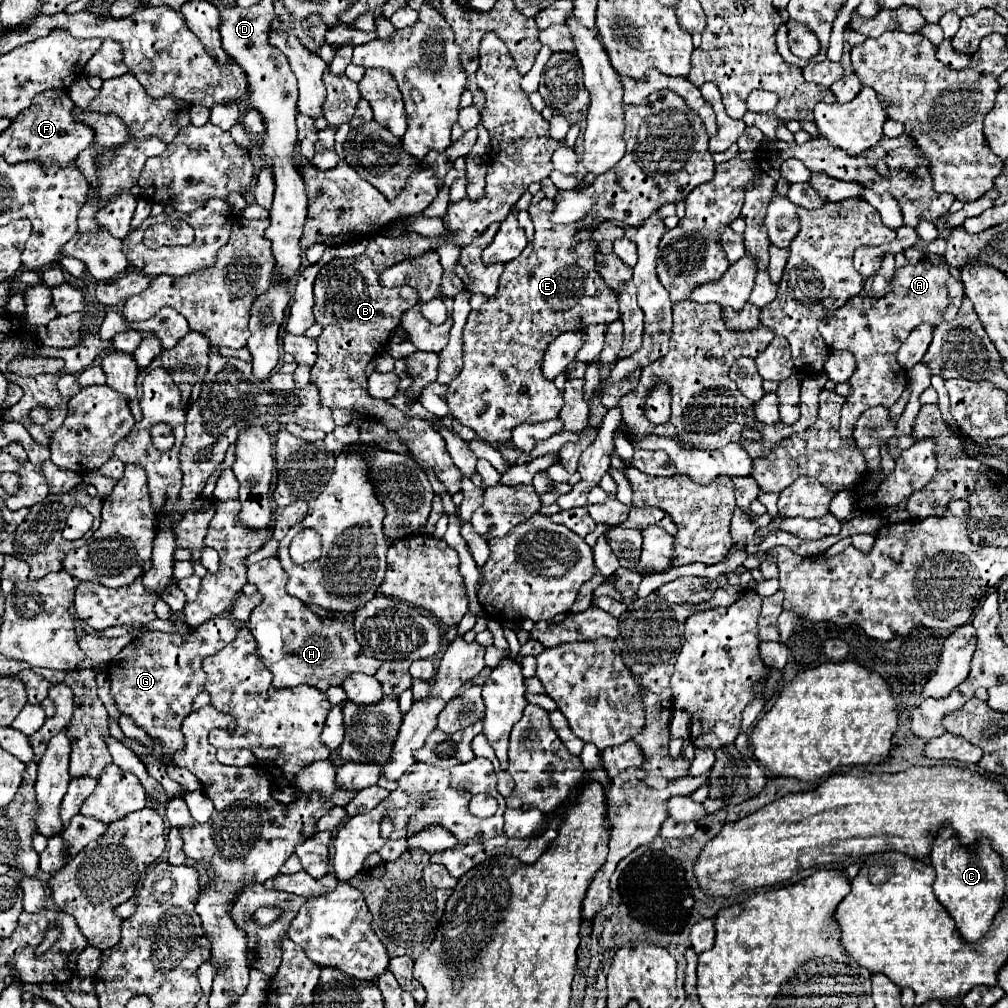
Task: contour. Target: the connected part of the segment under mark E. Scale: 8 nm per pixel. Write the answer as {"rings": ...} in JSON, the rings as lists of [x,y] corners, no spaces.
{"rings":[[[542,199],[538,205],[530,205],[528,213],[534,221],[536,235],[534,241],[514,261],[506,263],[506,269],[500,277],[500,287],[494,297],[490,297],[478,311],[470,311],[466,327],[462,331],[464,343],[464,367],[460,375],[448,385],[446,401],[452,415],[474,429],[476,435],[486,443],[508,443],[512,427],[520,423],[538,423],[554,419],[560,411],[562,393],[554,383],[546,381],[540,371],[542,351],[556,335],[566,331],[578,331],[588,327],[588,323],[616,321],[618,319],[618,301],[608,285],[602,283],[602,277],[596,273],[594,255],[598,251],[592,239],[576,243],[574,235],[578,233],[576,225],[554,225],[550,221],[554,201]]]}

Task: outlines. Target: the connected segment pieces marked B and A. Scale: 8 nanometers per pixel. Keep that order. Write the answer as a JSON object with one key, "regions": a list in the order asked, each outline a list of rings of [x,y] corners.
{"regions":[[[[402,233],[396,239],[378,235],[370,241],[362,255],[354,259],[332,259],[320,269],[314,283],[314,315],[316,323],[320,323],[324,331],[318,337],[318,359],[312,367],[312,383],[320,389],[320,401],[324,407],[350,409],[358,415],[372,417],[390,429],[396,429],[396,433],[400,433],[400,437],[408,445],[410,455],[416,461],[430,463],[436,471],[436,477],[446,485],[448,493],[454,495],[456,491],[460,491],[464,475],[460,475],[460,469],[452,463],[442,435],[434,431],[428,421],[420,417],[408,417],[382,399],[372,399],[368,395],[368,383],[364,375],[366,365],[386,349],[390,335],[400,325],[402,313],[416,305],[416,291],[412,287],[382,287],[378,283],[378,275],[384,269],[404,259],[424,255],[434,247],[436,243],[428,243],[428,239],[416,233]]],[[[920,261],[916,265],[904,265],[896,269],[892,281],[892,293],[884,299],[870,299],[870,297],[852,297],[844,307],[836,309],[828,317],[820,321],[820,335],[830,349],[848,349],[856,357],[856,373],[850,377],[852,395],[848,397],[846,405],[842,407],[840,419],[840,433],[842,437],[850,435],[856,419],[870,407],[884,405],[892,407],[896,399],[902,395],[906,387],[906,371],[896,361],[896,351],[908,333],[918,327],[920,323],[928,321],[938,325],[942,321],[942,313],[948,307],[946,295],[946,279],[950,277],[946,265],[930,265],[928,261]]]]}

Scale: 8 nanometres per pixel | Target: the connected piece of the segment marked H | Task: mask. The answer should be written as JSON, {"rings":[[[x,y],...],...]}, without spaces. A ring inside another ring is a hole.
{"rings":[[[278,557],[264,559],[250,565],[248,583],[255,584],[264,601],[252,611],[246,627],[252,631],[258,647],[258,655],[274,675],[272,685],[276,689],[296,687],[308,683],[326,691],[332,685],[342,685],[352,673],[374,675],[380,669],[380,661],[366,657],[354,637],[352,623],[340,623],[336,619],[322,619],[312,613],[300,599],[286,593],[287,573]]]}

